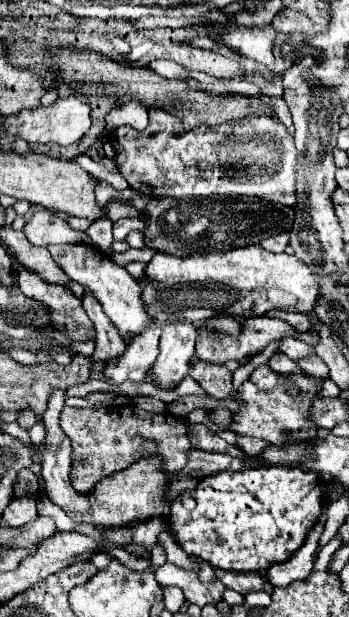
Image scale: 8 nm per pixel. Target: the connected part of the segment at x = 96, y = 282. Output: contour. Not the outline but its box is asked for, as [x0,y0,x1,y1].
[47,245,153,335]

